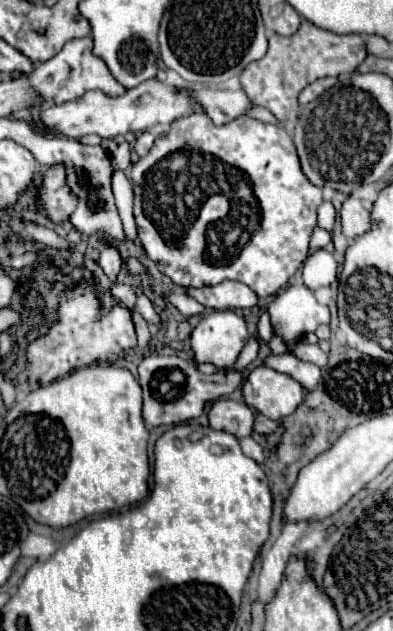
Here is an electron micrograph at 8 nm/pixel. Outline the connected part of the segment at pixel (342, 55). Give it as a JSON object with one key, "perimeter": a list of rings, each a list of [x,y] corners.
{"perimeter":[[[302,19],[300,29],[292,37],[270,35],[268,53],[252,61],[240,77],[240,83],[252,103],[270,109],[278,121],[294,123],[298,115],[298,93],[320,77],[338,77],[342,73],[354,73],[358,65],[366,59],[366,45],[360,35],[338,35],[316,27],[314,23]]]}

